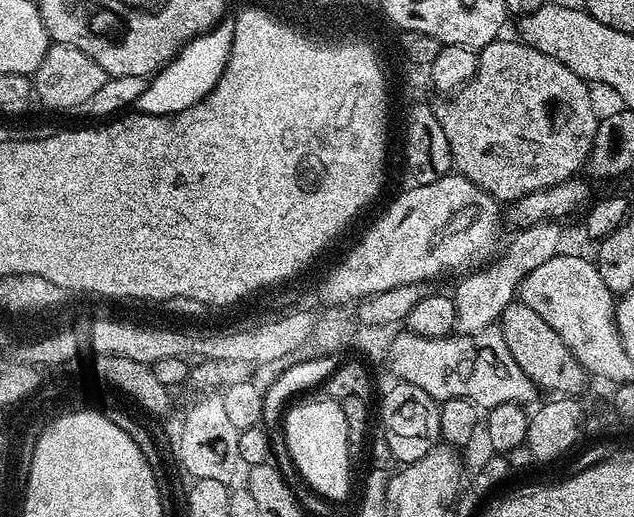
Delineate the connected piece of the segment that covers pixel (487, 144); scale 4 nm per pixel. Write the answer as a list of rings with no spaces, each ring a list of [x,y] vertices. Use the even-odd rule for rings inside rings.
[[[519,39],[491,41],[478,52],[476,76],[453,98],[442,100],[445,103],[434,108],[450,144],[455,171],[502,204],[511,204],[536,191],[564,183],[567,178],[577,177],[590,156],[598,121],[588,90],[591,90],[589,83],[570,72],[562,62]]]

